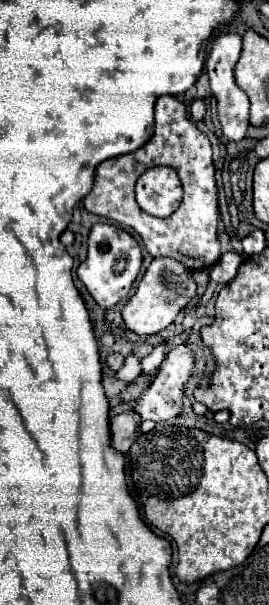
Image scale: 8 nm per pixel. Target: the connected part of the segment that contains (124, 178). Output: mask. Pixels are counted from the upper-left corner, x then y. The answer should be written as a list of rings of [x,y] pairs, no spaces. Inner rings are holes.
[[[160,96],[156,100],[156,126],[152,138],[132,154],[104,160],[94,172],[94,186],[84,198],[88,212],[106,216],[120,226],[136,230],[152,256],[174,256],[188,268],[212,266],[220,258],[218,228],[218,192],[214,182],[214,160],[210,140],[188,118],[186,106],[174,96]],[[152,166],[172,166],[184,184],[184,198],[180,208],[168,218],[146,214],[134,198],[134,184],[138,176]]]

